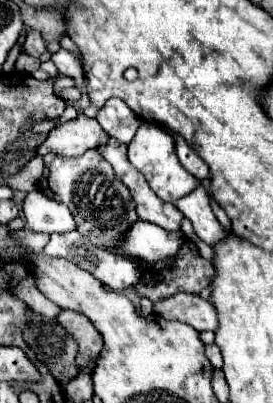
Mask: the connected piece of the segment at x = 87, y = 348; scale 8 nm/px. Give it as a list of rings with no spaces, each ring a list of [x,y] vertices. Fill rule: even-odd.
[[[63,310],[57,316],[57,322],[73,336],[77,338],[79,344],[79,354],[77,354],[77,366],[83,368],[89,360],[97,358],[101,348],[103,348],[103,338],[97,332],[97,328],[89,322],[87,316],[71,310]]]

